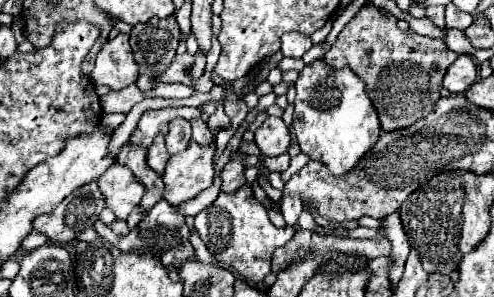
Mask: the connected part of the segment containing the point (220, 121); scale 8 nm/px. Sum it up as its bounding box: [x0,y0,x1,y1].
[207,106,231,130]

